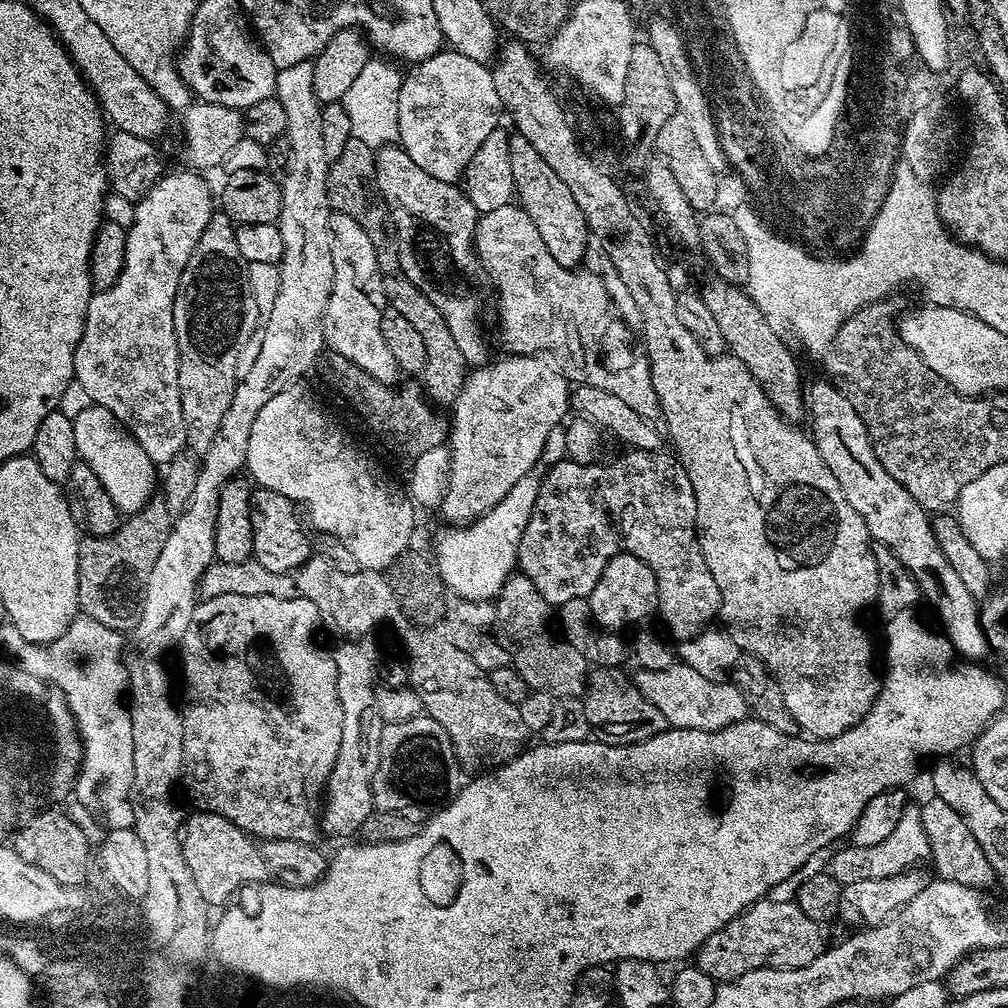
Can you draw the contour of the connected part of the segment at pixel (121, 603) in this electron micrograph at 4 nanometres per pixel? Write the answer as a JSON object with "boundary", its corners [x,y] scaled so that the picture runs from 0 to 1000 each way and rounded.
{"boundary":[[[152,494],[140,508],[130,509],[113,530],[84,531],[80,535],[77,593],[79,607],[84,612],[122,629],[130,628],[137,621],[145,577],[149,577],[149,565],[153,565],[153,558],[157,558],[157,550],[161,550],[161,542],[165,542],[172,517],[162,495]]]}

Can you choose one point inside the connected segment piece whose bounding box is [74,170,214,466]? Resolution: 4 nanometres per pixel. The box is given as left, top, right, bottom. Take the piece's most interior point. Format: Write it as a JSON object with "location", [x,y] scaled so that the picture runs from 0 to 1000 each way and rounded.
{"location":[126,356]}

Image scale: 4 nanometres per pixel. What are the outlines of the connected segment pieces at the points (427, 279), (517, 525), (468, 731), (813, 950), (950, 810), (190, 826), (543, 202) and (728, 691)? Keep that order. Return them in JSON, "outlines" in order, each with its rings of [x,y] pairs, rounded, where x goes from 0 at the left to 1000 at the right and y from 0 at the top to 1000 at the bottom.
{"outlines":[[[[396,142],[382,143],[374,146],[373,152],[373,184],[385,202],[385,210],[393,224],[393,243],[397,257],[397,269],[401,277],[415,284],[419,292],[435,305],[436,311],[442,317],[446,331],[453,340],[454,347],[466,363],[475,363],[484,356],[484,343],[474,323],[474,304],[468,294],[464,294],[460,280],[460,266],[470,262],[470,239],[472,237],[472,219],[474,211],[470,200],[460,191],[459,186],[446,180],[439,180],[423,173],[422,169],[410,160]]],[[[559,424],[546,427],[546,435],[542,435],[542,442],[535,456],[482,510],[459,522],[440,522],[433,532],[433,566],[440,574],[440,582],[449,592],[456,595],[491,596],[500,583],[501,577],[513,566],[514,541],[518,538],[518,530],[522,526],[522,518],[526,518],[526,510],[530,510],[530,498],[534,498],[534,486],[542,474],[542,470],[554,458],[563,453],[562,429]]],[[[316,550],[307,553],[305,559],[289,571],[277,567],[264,565],[253,554],[240,560],[220,560],[211,558],[206,563],[202,572],[198,574],[198,591],[203,595],[216,593],[220,589],[248,589],[249,591],[275,591],[276,593],[292,593],[294,590],[312,597],[317,606],[317,618],[322,624],[329,627],[338,627],[341,633],[360,633],[364,627],[372,625],[376,619],[390,619],[401,630],[401,647],[405,661],[405,674],[409,686],[415,688],[420,705],[430,710],[437,719],[446,728],[448,743],[452,745],[452,755],[461,763],[487,764],[504,757],[510,751],[521,745],[520,733],[525,733],[526,727],[518,717],[518,708],[515,701],[502,692],[497,692],[490,681],[484,675],[484,668],[456,644],[451,634],[436,631],[434,624],[429,621],[411,621],[409,616],[401,610],[397,603],[397,594],[391,589],[389,580],[385,578],[384,570],[377,565],[358,565],[351,569],[339,569],[323,554]]],[[[759,891],[748,895],[732,911],[720,915],[716,923],[704,927],[688,946],[689,959],[711,974],[731,972],[749,960],[791,960],[808,954],[822,939],[821,925],[813,913],[796,907],[785,892]]],[[[928,788],[922,789],[922,794],[912,799],[912,804],[921,832],[923,854],[925,853],[926,859],[929,860],[928,868],[934,873],[976,883],[976,880],[986,873],[984,857],[978,851],[974,839],[966,835],[966,827],[962,827],[956,812],[949,808],[946,800],[938,800],[938,796],[935,796],[935,792]]],[[[194,804],[190,811],[184,813],[179,826],[181,851],[200,883],[200,891],[207,899],[222,899],[231,892],[230,889],[241,877],[253,878],[267,868],[268,862],[260,851],[255,834],[240,824],[232,815],[215,806]]],[[[515,133],[505,134],[506,141],[506,173],[510,173],[511,193],[514,195],[514,201],[520,210],[530,220],[534,232],[542,240],[546,252],[550,252],[550,260],[557,262],[559,266],[568,268],[574,267],[579,258],[579,253],[583,250],[583,238],[585,231],[583,220],[577,212],[577,204],[569,200],[569,192],[542,165],[542,157],[522,141],[522,137]]],[[[669,657],[657,665],[635,663],[629,672],[633,686],[639,689],[663,713],[669,722],[681,721],[685,724],[716,724],[722,718],[739,713],[743,703],[736,688],[725,677],[711,677],[692,669],[692,665],[685,665],[685,661]]]]}

